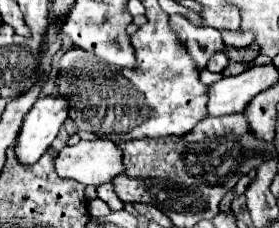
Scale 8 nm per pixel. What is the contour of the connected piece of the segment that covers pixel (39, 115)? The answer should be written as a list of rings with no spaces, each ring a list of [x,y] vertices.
[[[42,96],[26,114],[22,130],[16,140],[18,160],[26,166],[36,164],[38,158],[50,148],[58,136],[64,120],[68,118],[68,102],[60,96]]]

